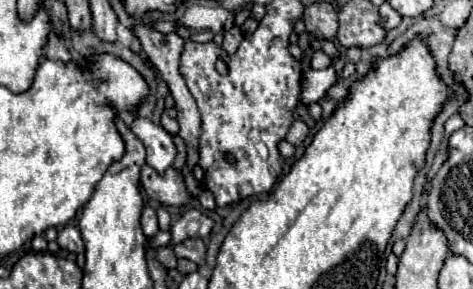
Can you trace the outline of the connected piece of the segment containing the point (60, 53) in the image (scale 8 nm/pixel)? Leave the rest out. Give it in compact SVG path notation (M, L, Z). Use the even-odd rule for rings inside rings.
M52 33L50 39L48 39L46 57L50 57L50 59L60 59L60 61L70 61L70 59L72 59L70 53L68 53L68 49L62 45L62 41L60 41L60 37L58 37L56 33Z

